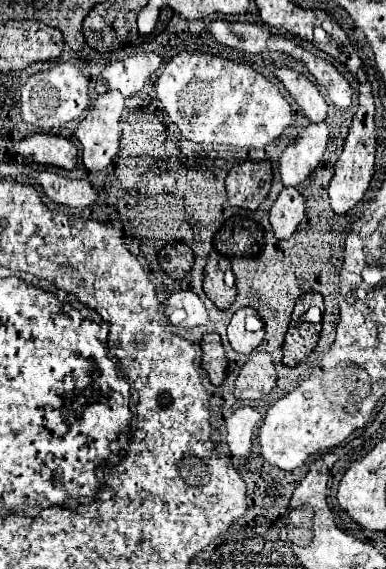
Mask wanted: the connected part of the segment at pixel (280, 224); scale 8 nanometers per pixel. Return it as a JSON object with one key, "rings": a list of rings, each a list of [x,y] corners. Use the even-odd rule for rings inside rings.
{"rings":[[[284,189],[270,207],[270,225],[276,239],[288,239],[304,219],[304,199],[296,189]]]}

